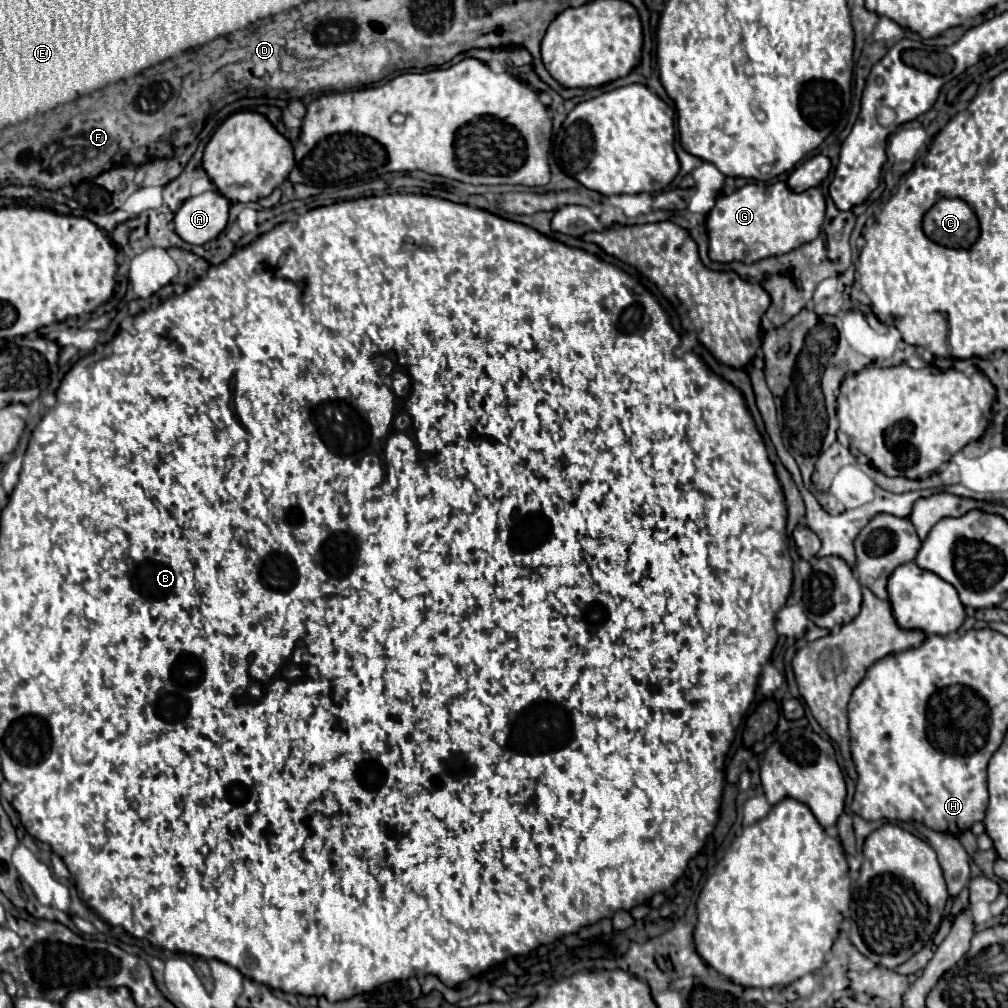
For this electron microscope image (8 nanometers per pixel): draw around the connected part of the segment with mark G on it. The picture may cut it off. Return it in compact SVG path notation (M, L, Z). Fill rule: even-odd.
M775 182L775 184L747 184L739 190L735 190L729 196L719 196L713 210L707 216L707 236L709 236L709 258L713 262L743 262L753 264L769 256L781 256L795 248L799 248L805 242L811 242L819 236L821 224L825 218L825 198L819 188L809 188L801 194L795 194L789 190L787 184Z

